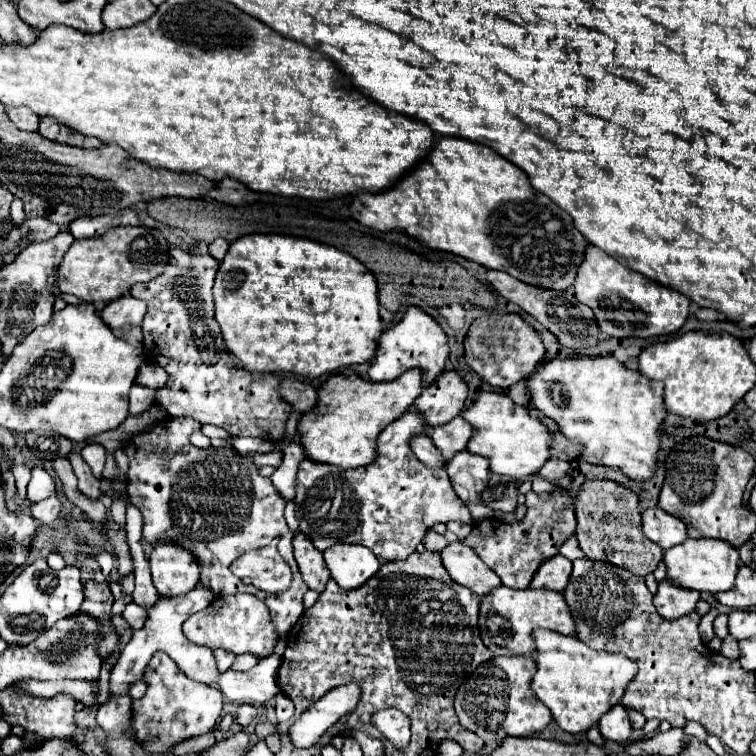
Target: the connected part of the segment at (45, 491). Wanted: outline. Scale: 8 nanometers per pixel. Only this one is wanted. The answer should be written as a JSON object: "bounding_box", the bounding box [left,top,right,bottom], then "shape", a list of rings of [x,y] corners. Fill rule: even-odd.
{"bounding_box":[26,467,56,503],"shape":[[[40,467],[32,469],[32,477],[28,483],[28,493],[26,493],[26,497],[28,497],[32,503],[38,503],[38,501],[50,497],[52,493],[56,493],[54,477],[52,477],[48,471],[40,469]]]}

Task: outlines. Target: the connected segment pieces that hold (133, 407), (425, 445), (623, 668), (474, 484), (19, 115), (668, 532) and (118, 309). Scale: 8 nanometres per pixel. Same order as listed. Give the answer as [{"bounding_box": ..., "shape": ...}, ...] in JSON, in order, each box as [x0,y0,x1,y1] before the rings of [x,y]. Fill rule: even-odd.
[{"bounding_box":[128,385,154,417],"shape":[[[134,385],[130,389],[130,407],[128,407],[128,413],[138,417],[142,415],[144,411],[148,411],[152,405],[154,405],[154,391],[148,389],[148,387],[140,387],[140,385]]]},{"bounding_box":[410,435,444,467],"shape":[[[418,435],[416,439],[412,439],[410,443],[412,453],[426,465],[426,467],[444,467],[440,451],[434,447],[434,443],[430,441],[428,435]]]},{"bounding_box":[532,629,638,735],"shape":[[[538,629],[534,639],[538,671],[532,689],[566,733],[576,735],[596,725],[610,707],[620,703],[628,683],[636,677],[638,667],[626,655],[594,651],[576,637],[566,637],[548,629]]]},{"bounding_box":[446,451,492,521],"shape":[[[460,451],[446,465],[452,489],[466,503],[474,521],[484,521],[492,517],[492,509],[482,503],[482,491],[488,483],[488,459]]]},{"bounding_box":[6,107,40,131],"shape":[[[8,107],[6,109],[10,121],[24,131],[38,131],[38,121],[40,117],[32,111],[28,111],[28,107]]]},{"bounding_box":[642,507,688,549],"shape":[[[658,507],[646,509],[642,513],[642,531],[652,543],[660,545],[662,549],[670,549],[688,537],[684,521],[668,515],[666,511],[660,511]]]},{"bounding_box":[100,295,146,349],"shape":[[[124,295],[112,303],[106,303],[104,309],[100,311],[100,317],[118,339],[128,341],[136,349],[142,349],[140,323],[144,319],[144,313],[146,313],[144,301],[132,295]]]}]

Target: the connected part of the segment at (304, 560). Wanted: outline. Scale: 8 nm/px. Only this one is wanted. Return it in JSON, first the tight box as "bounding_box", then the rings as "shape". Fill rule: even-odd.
{"bounding_box":[294,533,330,593],"shape":[[[302,533],[294,535],[294,559],[308,589],[322,593],[330,579],[330,571],[322,559],[322,553],[316,551],[312,541]]]}

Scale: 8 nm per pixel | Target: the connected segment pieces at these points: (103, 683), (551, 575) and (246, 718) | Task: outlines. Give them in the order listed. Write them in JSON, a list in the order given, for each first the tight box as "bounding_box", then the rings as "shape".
[{"bounding_box":[97,649,120,705],"shape":[[[118,649],[112,657],[108,657],[108,659],[104,661],[104,665],[101,666],[99,692],[97,697],[98,705],[102,705],[108,698],[110,671],[112,671],[112,667],[114,667],[114,663],[116,663],[118,655],[120,655],[120,649]]]},{"bounding_box":[530,555,572,593],"shape":[[[556,555],[542,563],[542,567],[536,571],[530,587],[562,593],[570,581],[570,573],[572,573],[572,561],[568,561],[562,555]]]},{"bounding_box":[234,705,256,727],"shape":[[[240,705],[240,709],[236,711],[234,721],[236,721],[240,727],[248,727],[254,717],[256,717],[256,707],[254,707],[254,705]]]}]

